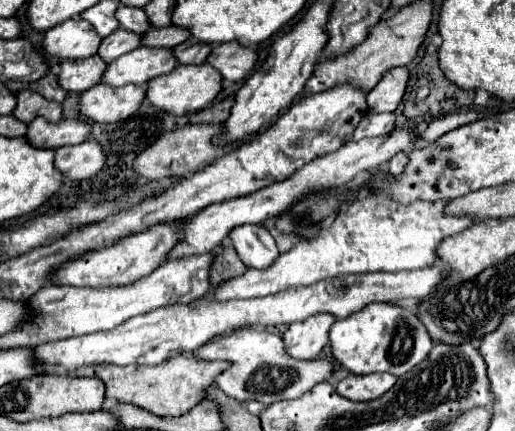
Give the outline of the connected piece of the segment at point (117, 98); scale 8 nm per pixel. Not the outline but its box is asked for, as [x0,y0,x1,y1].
[79,84,145,124]

